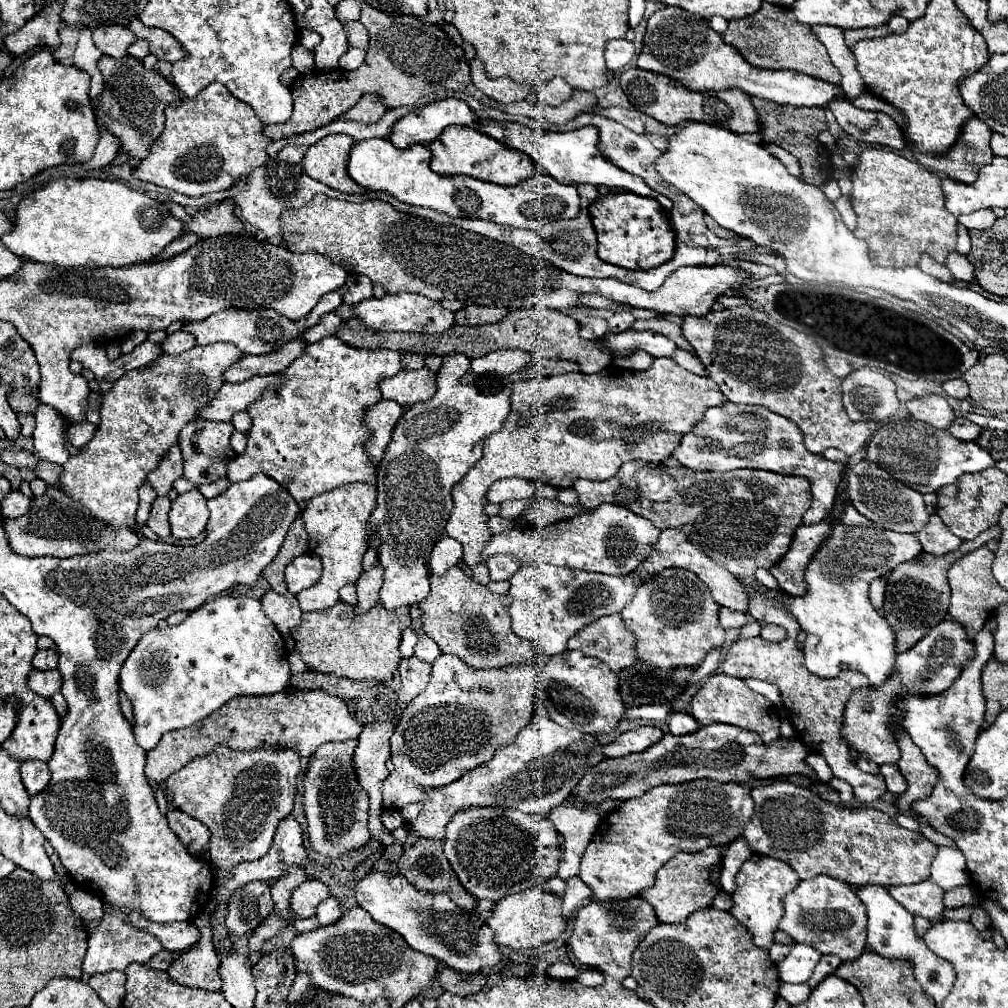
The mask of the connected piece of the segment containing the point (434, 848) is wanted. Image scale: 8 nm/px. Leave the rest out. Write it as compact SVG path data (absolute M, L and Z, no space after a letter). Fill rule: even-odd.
M421 837L411 849L405 849L399 863L399 873L413 885L417 887L419 891L429 891L429 893L435 893L435 891L441 891L441 893L447 893L451 897L451 901L455 901L461 909L467 909L467 911L473 911L475 905L477 905L477 899L471 897L459 883L459 879L455 877L447 857L443 855L443 841L435 841L435 839L425 839Z

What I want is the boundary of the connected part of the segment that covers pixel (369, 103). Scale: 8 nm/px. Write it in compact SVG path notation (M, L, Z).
M363 95L363 99L353 105L347 113L343 113L341 117L343 119L349 119L349 121L359 121L359 123L377 123L381 119L381 115L387 111L387 107L379 101L379 97L375 95Z

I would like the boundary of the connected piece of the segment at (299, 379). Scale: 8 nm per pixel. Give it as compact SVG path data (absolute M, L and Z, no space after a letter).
M325 337L313 345L307 345L303 357L295 359L287 371L283 371L283 385L279 389L269 389L263 393L247 413L253 419L253 427L249 431L247 449L229 463L227 479L229 483L239 483L251 479L255 473L265 473L283 485L295 501L307 501L315 495L333 491L335 487L347 483L375 483L375 465L371 463L369 453L365 451L365 443L371 437L363 417L369 405L375 405L381 399L379 381L393 377L401 369L401 351L367 351L345 345L339 337Z

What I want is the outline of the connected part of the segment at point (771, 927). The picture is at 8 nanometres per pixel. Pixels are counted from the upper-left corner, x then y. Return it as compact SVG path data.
M757 853L751 855L751 859L737 873L737 889L733 893L735 905L731 909L731 915L735 915L735 919L749 929L757 947L771 947L773 933L777 931L777 923L783 917L783 897L791 893L791 889L795 889L797 883L799 877L785 861L763 857Z

